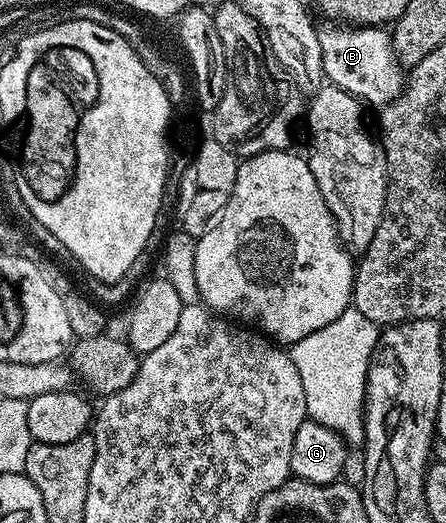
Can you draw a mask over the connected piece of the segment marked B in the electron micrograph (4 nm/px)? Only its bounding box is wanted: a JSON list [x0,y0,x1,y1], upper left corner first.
[316,25,406,109]

